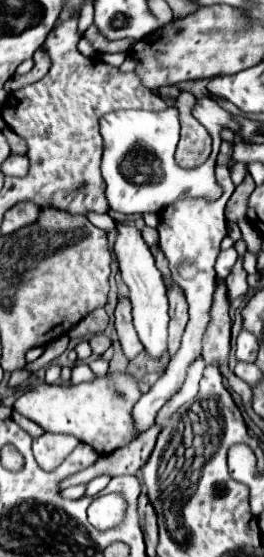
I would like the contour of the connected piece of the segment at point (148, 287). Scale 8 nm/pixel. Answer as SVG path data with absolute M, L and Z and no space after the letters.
M117 224L117 242L115 242L115 256L119 260L119 270L123 274L123 282L129 286L129 300L133 304L133 324L135 330L147 350L147 354L153 360L159 360L163 356L167 356L167 324L169 324L169 314L167 314L167 296L165 296L165 284L163 284L163 276L155 266L153 254L149 250L149 246L145 244L145 240L141 238L141 232L133 226L125 226L125 224Z

